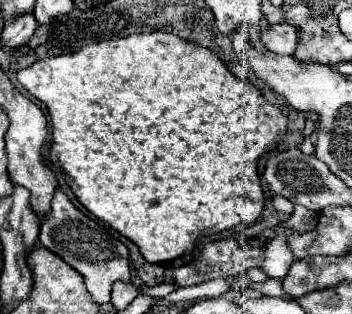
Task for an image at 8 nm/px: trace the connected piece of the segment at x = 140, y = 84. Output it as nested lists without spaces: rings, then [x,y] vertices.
[[[151,32],[151,34],[131,34],[121,40],[103,40],[97,44],[89,44],[73,54],[63,54],[55,58],[37,60],[33,66],[23,68],[17,72],[19,84],[31,92],[37,100],[41,100],[51,116],[51,146],[49,158],[51,163],[65,172],[65,180],[77,200],[99,220],[107,222],[111,228],[115,228],[119,234],[129,238],[133,244],[137,244],[139,252],[147,262],[171,262],[195,248],[195,240],[205,234],[217,234],[227,228],[233,228],[237,224],[253,224],[265,204],[265,196],[261,190],[259,174],[257,174],[257,160],[261,154],[273,150],[273,146],[283,138],[287,128],[287,118],[281,114],[281,110],[273,104],[269,104],[261,92],[247,80],[237,78],[211,50],[199,48],[195,44],[189,44],[187,40],[167,34],[167,32]]]

